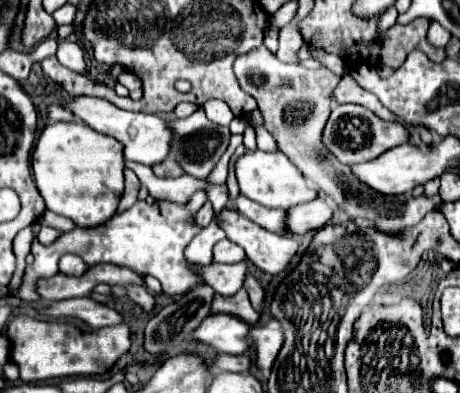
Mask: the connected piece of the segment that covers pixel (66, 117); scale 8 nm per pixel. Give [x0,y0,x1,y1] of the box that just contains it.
[46,105,74,121]

